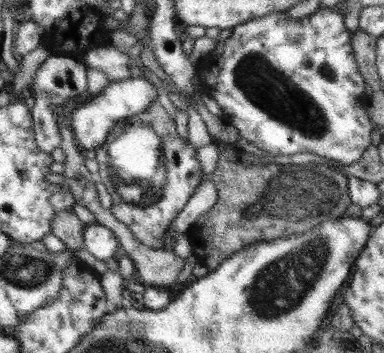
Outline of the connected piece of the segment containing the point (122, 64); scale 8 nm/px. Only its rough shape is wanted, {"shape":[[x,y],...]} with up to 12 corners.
{"shape":[[112,45],[83,55],[110,82],[132,77],[134,59]]}

